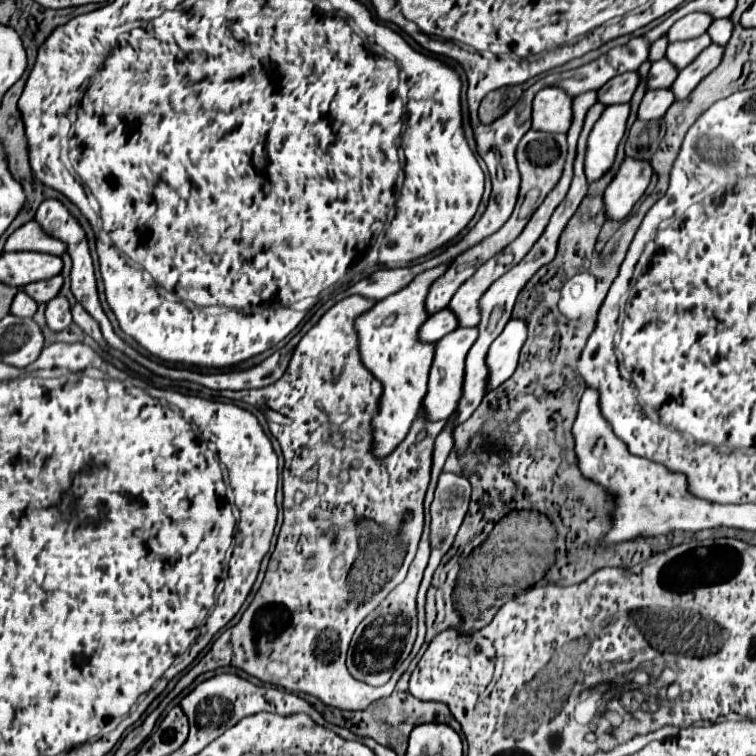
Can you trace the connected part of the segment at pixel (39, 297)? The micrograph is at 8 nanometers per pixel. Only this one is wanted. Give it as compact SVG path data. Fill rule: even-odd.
M58 275L58 277L52 277L52 279L46 279L46 281L36 281L36 283L30 283L24 287L26 293L30 293L30 297L34 297L34 301L38 303L48 303L50 299L54 299L60 289L64 285L64 277Z

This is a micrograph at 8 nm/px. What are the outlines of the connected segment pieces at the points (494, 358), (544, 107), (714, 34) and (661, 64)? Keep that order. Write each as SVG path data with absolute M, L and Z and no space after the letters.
M510 319L504 327L498 341L492 343L488 351L488 369L490 369L490 389L502 385L518 365L518 355L528 337L528 327L524 319Z
M546 87L536 93L532 107L532 129L566 133L572 121L572 97L560 87Z
M728 17L726 19L716 19L714 25L710 25L710 29L708 29L708 33L712 37L712 43L726 45L730 41L730 37L732 37L732 29L734 29L734 25L732 25L732 21Z
M664 57L664 59L652 63L650 75L648 75L648 87L650 89L670 87L676 77L678 77L678 69L674 69L674 65L670 61L666 61L666 57Z

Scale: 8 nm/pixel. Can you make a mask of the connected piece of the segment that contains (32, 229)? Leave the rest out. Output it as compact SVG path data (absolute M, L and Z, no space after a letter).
M30 221L8 237L4 251L40 251L50 255L64 255L66 243L50 237L36 221Z

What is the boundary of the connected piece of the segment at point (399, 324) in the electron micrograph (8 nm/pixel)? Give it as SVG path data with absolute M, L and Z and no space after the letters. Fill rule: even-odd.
M450 263L438 265L426 273L420 273L414 277L410 285L406 285L402 291L382 299L378 305L374 305L370 311L360 315L356 319L356 331L360 339L360 353L364 365L382 381L384 393L380 397L380 409L374 419L374 449L372 453L376 457L390 455L396 445L406 437L414 417L418 415L422 397L428 389L428 371L434 359L436 343L422 343L418 339L418 329L424 325L428 313L426 313L426 293Z

